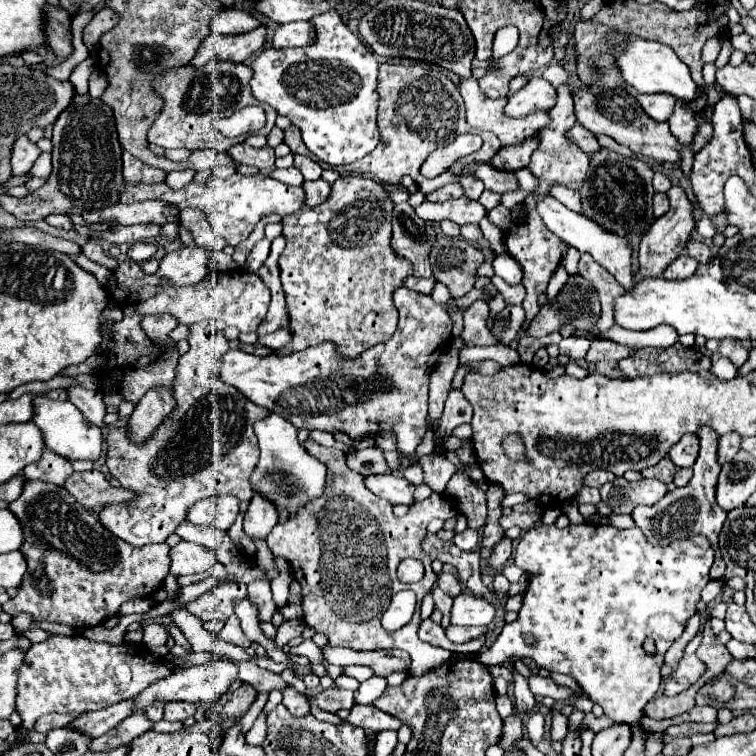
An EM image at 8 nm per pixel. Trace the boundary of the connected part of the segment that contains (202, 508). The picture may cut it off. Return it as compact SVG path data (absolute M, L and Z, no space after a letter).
M232 494L210 496L192 504L186 520L196 526L214 526L220 530L228 530L238 516L238 498Z

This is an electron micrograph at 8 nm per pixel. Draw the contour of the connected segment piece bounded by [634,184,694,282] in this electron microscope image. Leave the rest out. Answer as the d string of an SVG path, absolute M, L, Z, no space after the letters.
M674 184L666 194L668 194L668 200L670 200L670 210L668 210L664 216L656 218L656 220L652 222L652 228L648 228L648 232L642 236L640 250L638 250L640 270L638 270L636 278L634 278L634 282L640 280L640 278L646 278L646 276L662 276L664 268L666 268L672 260L676 260L676 256L682 252L682 248L684 248L684 244L686 244L690 232L694 230L692 204L690 204L690 200L686 198L684 190Z

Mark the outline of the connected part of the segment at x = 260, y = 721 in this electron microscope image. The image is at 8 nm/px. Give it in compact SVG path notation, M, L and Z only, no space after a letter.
M262 708L262 712L258 714L254 726L250 728L250 732L246 732L246 742L248 744L262 744L264 736L266 736L266 710Z

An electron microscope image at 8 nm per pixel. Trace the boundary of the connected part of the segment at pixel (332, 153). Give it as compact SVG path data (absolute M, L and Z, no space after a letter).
M324 12L320 16L314 16L310 22L318 34L316 44L308 48L266 48L252 60L252 96L256 96L256 100L260 102L270 104L280 116L298 126L302 132L302 142L318 160L330 166L350 164L372 152L380 138L376 126L378 60L372 50L366 48L364 42L342 24L338 12Z

